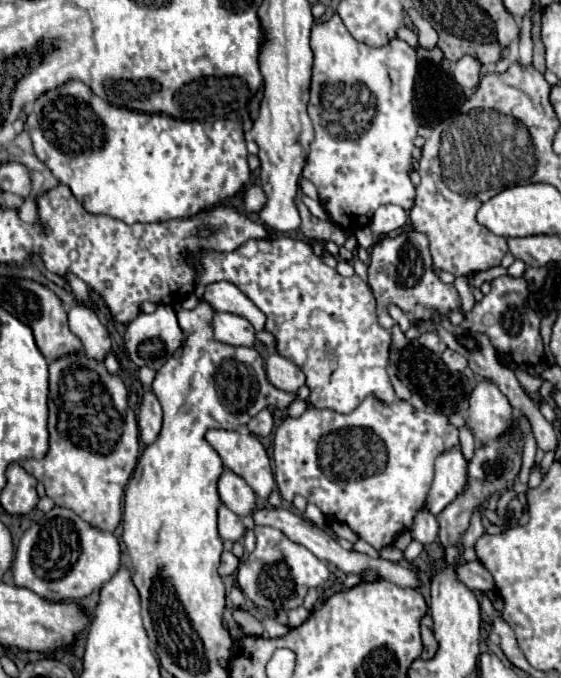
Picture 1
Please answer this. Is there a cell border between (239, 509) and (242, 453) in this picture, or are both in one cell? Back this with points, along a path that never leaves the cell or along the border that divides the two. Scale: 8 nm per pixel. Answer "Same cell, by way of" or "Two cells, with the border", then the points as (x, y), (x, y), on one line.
Two cells, with the border (225, 468), (232, 470), (237, 476), (241, 476), (253, 489), (258, 500)

